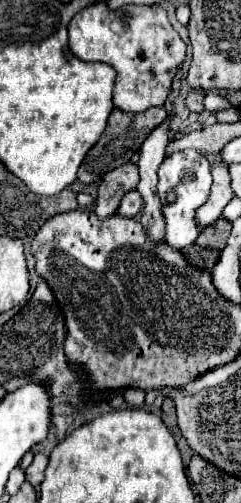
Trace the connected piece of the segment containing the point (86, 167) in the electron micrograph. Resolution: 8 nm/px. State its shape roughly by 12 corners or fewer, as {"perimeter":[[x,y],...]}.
{"perimeter":[[119,108],[79,166],[77,180],[97,182],[131,160],[167,118],[165,108]]}

